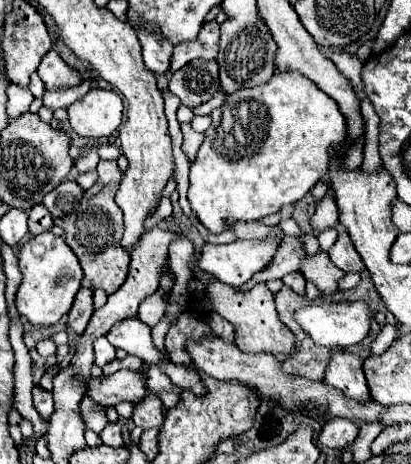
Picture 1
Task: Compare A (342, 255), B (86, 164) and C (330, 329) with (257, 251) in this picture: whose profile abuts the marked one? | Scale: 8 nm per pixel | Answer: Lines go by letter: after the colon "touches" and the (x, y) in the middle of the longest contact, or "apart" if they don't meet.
A: apart
B: apart
C: apart

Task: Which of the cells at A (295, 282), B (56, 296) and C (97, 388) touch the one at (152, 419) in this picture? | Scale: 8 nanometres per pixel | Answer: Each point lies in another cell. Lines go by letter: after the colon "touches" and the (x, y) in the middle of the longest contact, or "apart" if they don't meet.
A: apart
B: apart
C: touches (142, 398)

